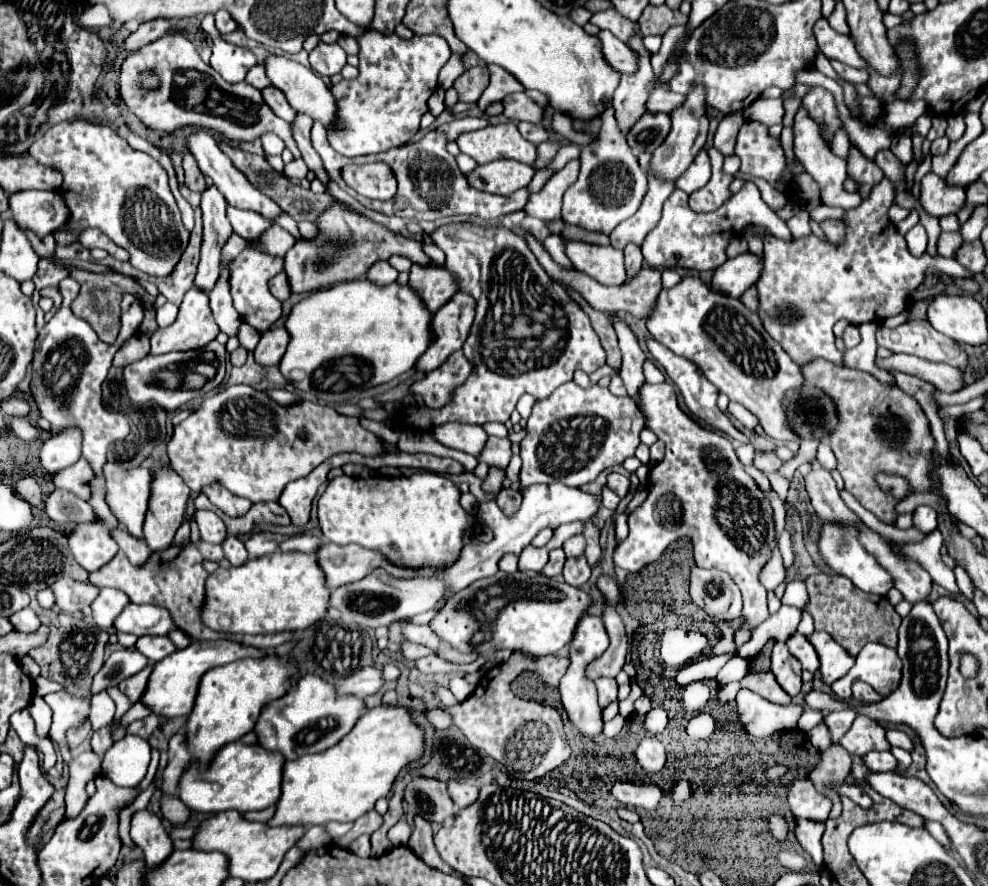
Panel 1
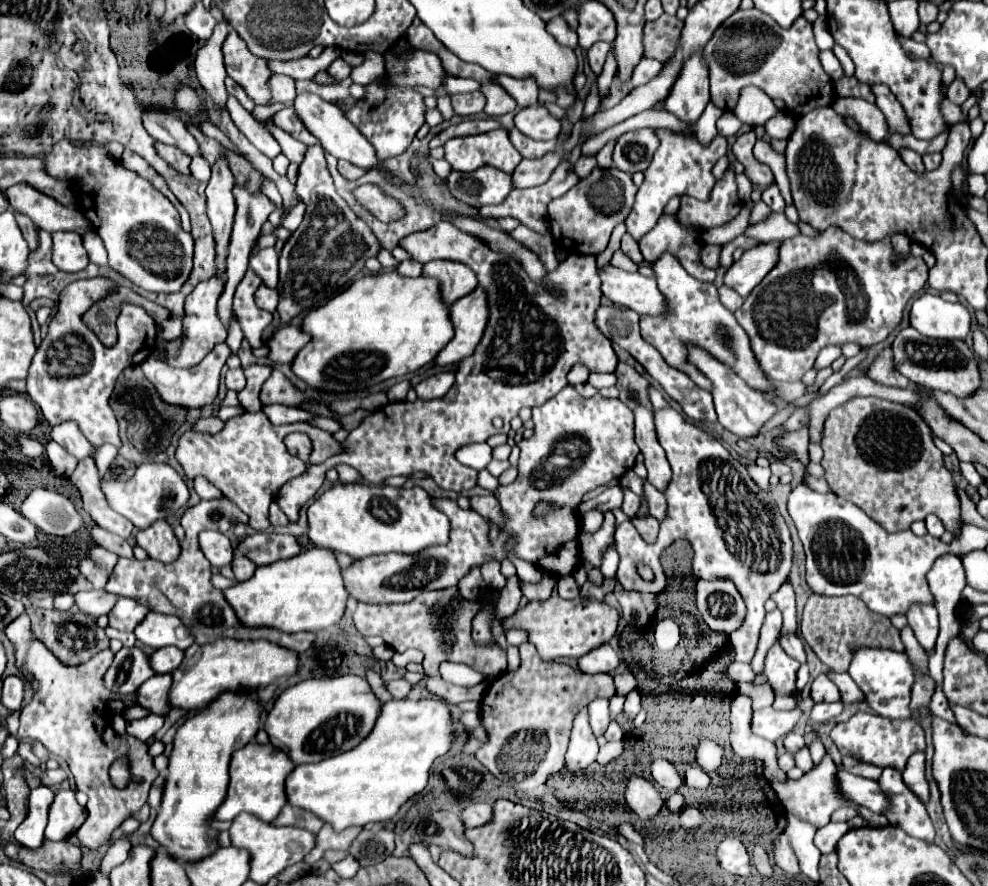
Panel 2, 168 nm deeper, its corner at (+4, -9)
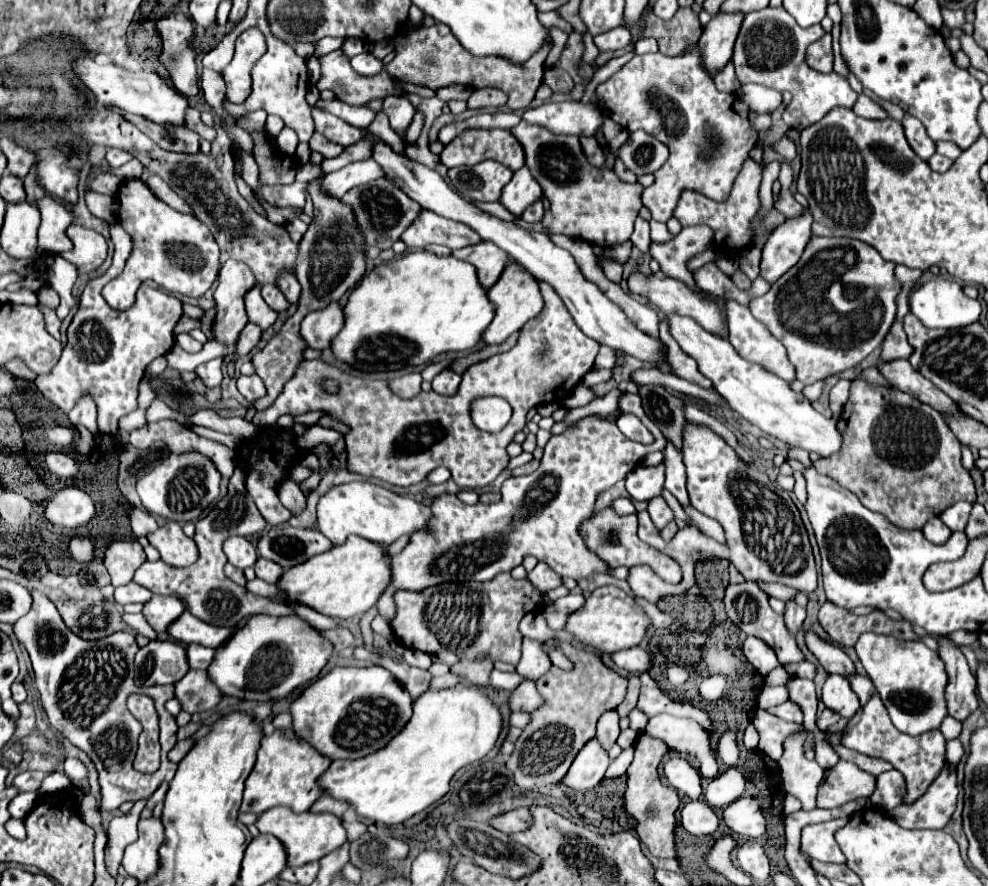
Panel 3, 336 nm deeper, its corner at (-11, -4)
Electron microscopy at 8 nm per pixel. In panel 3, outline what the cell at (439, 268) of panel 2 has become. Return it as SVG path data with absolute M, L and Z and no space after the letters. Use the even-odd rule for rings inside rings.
M481 241L477 245L457 249L457 251L453 251L453 255L457 259L469 261L469 263L473 263L477 267L479 281L483 283L485 289L493 287L497 283L499 275L503 273L503 269L509 265L509 261L513 261L507 251L499 249L491 241Z

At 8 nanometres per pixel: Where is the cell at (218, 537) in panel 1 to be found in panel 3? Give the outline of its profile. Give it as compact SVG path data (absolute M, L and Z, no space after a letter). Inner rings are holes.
M229 537L225 541L223 549L225 549L225 555L227 555L229 563L239 567L239 569L253 567L253 563L257 561L255 547L245 537Z

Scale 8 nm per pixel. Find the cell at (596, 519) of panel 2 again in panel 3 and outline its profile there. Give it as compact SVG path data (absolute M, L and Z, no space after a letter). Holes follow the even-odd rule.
M619 497L619 499L615 499L613 503L611 503L611 507L619 513L619 515L629 515L629 513L637 513L637 509L635 509L635 505L633 505L633 501L631 499L627 499L627 497Z

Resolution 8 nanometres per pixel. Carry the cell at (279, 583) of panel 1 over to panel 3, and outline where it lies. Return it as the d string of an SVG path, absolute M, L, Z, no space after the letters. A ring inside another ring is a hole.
M351 535L343 545L337 545L327 553L315 555L301 565L285 569L277 587L285 591L291 599L323 615L347 619L357 613L363 615L371 607L375 607L377 599L389 587L389 583L391 583L391 565L387 557L387 547Z

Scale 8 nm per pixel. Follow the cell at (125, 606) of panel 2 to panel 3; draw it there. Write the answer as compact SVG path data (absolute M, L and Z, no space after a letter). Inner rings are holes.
M153 595L153 599L145 603L145 609L143 609L149 625L157 633L165 633L167 625L179 619L183 611L185 611L185 605L177 597L163 597L163 595Z

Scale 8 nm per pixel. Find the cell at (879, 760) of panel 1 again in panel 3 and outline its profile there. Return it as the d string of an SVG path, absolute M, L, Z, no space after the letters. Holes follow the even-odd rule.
M833 745L833 749L835 749L835 753L837 753L841 759L855 763L859 769L863 769L865 773L871 773L873 777L877 777L879 773L885 773L885 771L891 771L891 769L893 769L891 763L887 763L887 761L883 761L883 759L875 759L875 757L861 755L861 753L851 751L851 749L843 747L843 745Z

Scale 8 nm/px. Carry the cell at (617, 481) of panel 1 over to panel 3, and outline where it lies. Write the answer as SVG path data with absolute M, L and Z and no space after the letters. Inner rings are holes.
M653 497L653 499L649 501L647 511L649 511L649 515L651 515L653 523L657 525L657 529L663 529L669 521L673 521L673 519L675 519L675 515L673 515L671 507L667 505L667 501L665 501L663 497Z

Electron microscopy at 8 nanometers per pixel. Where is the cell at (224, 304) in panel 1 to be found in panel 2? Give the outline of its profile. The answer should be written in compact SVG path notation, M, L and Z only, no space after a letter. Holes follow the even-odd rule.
M234 186L234 198L236 198L236 216L234 216L234 230L232 230L228 258L226 258L226 280L224 280L224 290L218 298L218 318L224 322L226 330L230 328L230 324L234 320L232 298L234 298L234 290L236 290L238 282L244 278L244 272L248 268L248 256L250 256L252 244L260 234L260 226L266 222L268 214L274 210L274 204L264 194L260 194L260 192L256 194L256 192L250 192L246 188L240 188L240 186Z

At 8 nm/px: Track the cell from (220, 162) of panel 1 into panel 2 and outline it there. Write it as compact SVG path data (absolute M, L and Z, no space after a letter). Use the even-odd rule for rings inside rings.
M144 106L142 118L144 118L146 132L152 134L158 142L176 146L192 158L202 156L196 138L188 132L186 124L182 124L182 120L174 112L158 112L158 110L152 110L152 106Z

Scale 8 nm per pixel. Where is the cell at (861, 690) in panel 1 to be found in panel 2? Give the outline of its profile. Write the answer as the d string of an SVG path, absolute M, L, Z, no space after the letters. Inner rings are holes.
M828 672L828 678L832 678L832 682L838 686L840 694L842 694L842 702L864 702L864 694L862 690L856 686L856 682L848 676L848 674L834 674Z

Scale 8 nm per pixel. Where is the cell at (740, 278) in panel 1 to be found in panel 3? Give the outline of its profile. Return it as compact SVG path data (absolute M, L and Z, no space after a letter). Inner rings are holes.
M803 211L799 217L787 219L779 229L771 233L763 245L761 277L775 283L783 273L787 273L803 255L807 241L811 239L811 211Z

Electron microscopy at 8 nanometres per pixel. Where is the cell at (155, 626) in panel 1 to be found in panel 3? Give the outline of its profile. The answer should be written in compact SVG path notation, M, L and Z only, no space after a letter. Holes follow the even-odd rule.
M187 611L169 627L169 635L173 639L177 639L179 643L185 643L185 645L197 643L197 645L205 645L205 647L223 645L231 637L231 633L233 633L233 629L209 625L205 621L199 621L197 617L193 617Z

